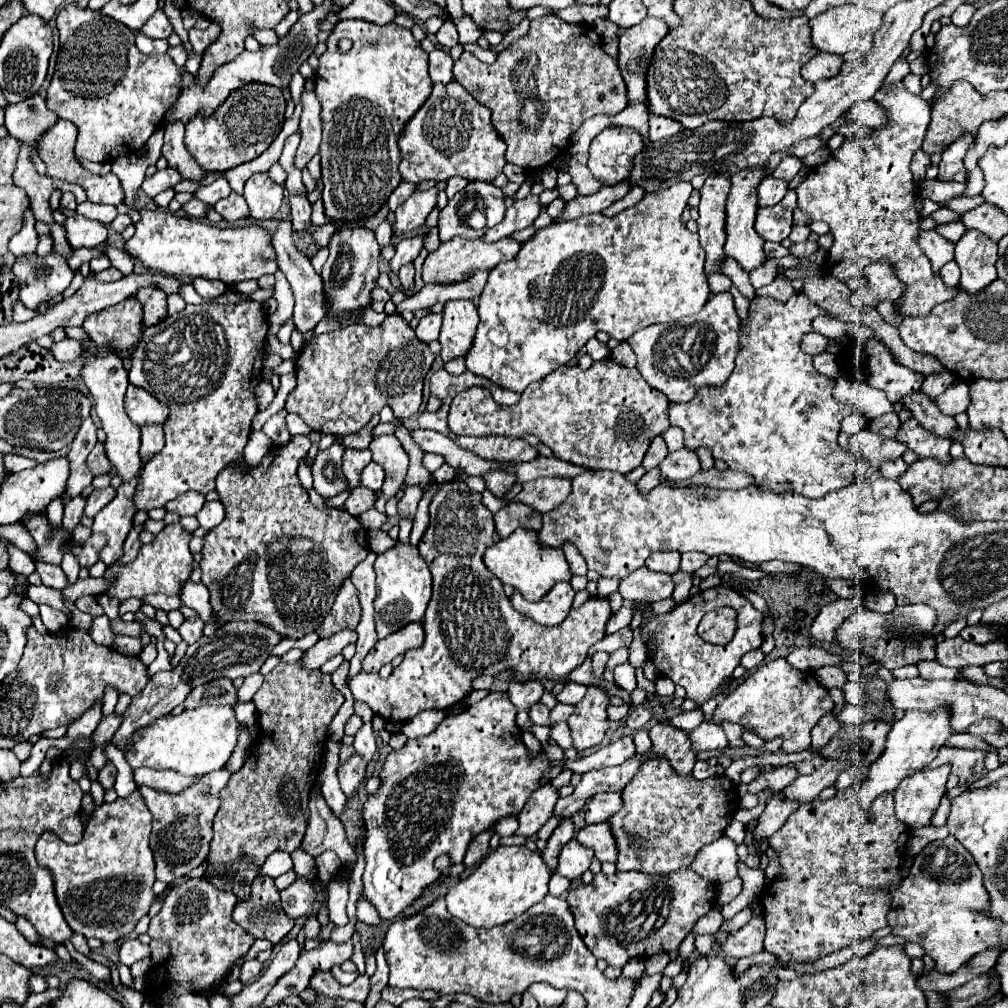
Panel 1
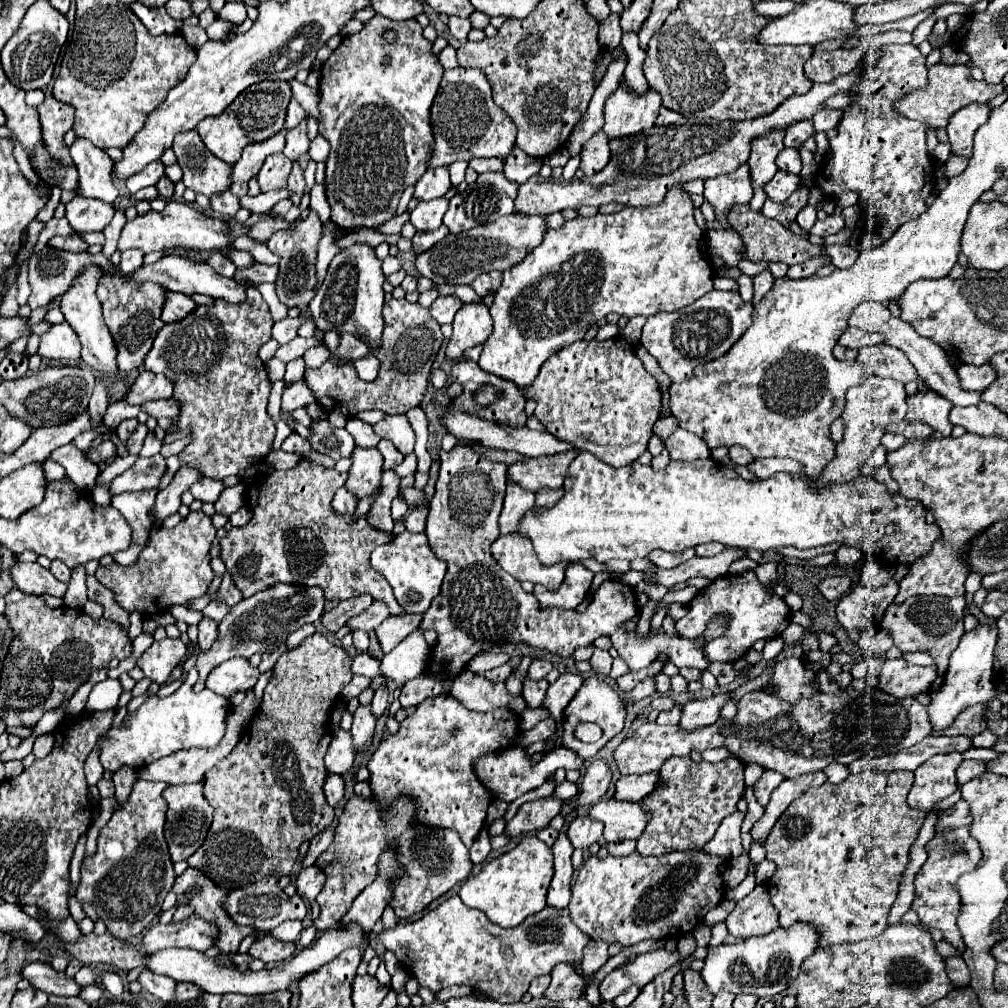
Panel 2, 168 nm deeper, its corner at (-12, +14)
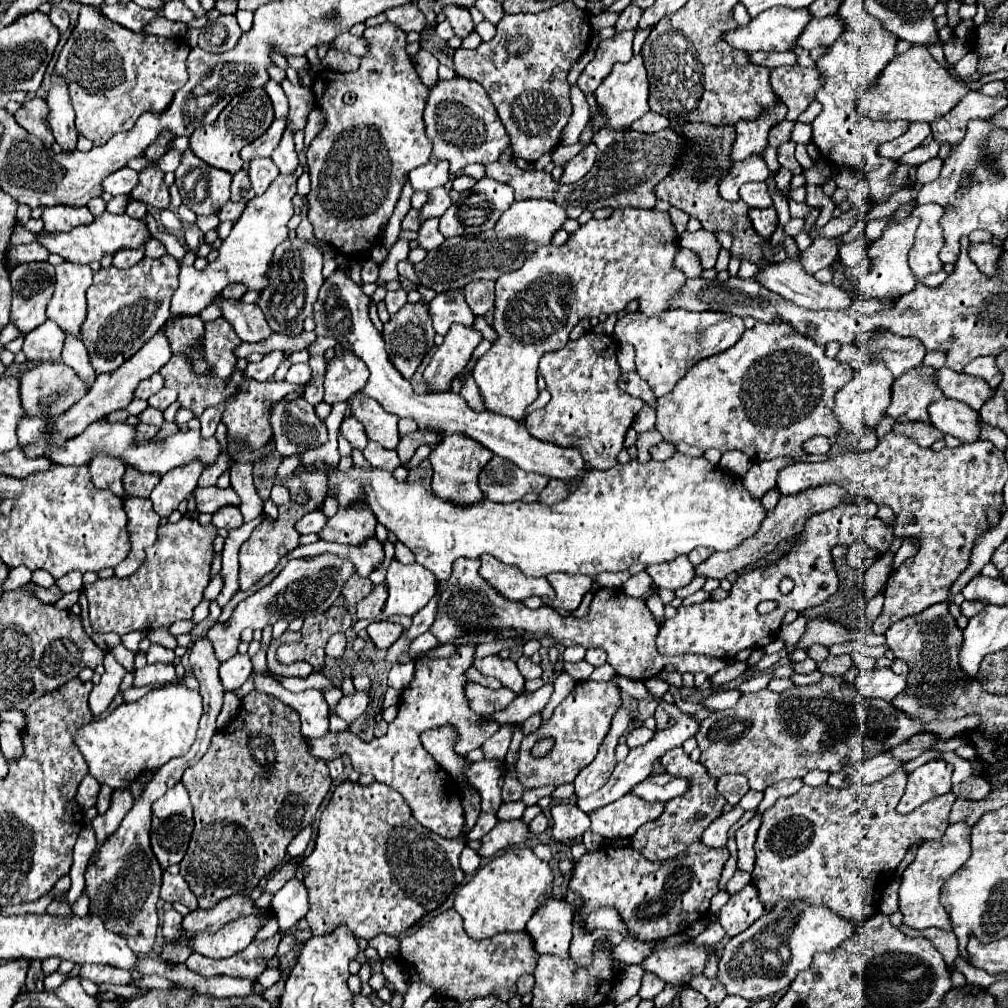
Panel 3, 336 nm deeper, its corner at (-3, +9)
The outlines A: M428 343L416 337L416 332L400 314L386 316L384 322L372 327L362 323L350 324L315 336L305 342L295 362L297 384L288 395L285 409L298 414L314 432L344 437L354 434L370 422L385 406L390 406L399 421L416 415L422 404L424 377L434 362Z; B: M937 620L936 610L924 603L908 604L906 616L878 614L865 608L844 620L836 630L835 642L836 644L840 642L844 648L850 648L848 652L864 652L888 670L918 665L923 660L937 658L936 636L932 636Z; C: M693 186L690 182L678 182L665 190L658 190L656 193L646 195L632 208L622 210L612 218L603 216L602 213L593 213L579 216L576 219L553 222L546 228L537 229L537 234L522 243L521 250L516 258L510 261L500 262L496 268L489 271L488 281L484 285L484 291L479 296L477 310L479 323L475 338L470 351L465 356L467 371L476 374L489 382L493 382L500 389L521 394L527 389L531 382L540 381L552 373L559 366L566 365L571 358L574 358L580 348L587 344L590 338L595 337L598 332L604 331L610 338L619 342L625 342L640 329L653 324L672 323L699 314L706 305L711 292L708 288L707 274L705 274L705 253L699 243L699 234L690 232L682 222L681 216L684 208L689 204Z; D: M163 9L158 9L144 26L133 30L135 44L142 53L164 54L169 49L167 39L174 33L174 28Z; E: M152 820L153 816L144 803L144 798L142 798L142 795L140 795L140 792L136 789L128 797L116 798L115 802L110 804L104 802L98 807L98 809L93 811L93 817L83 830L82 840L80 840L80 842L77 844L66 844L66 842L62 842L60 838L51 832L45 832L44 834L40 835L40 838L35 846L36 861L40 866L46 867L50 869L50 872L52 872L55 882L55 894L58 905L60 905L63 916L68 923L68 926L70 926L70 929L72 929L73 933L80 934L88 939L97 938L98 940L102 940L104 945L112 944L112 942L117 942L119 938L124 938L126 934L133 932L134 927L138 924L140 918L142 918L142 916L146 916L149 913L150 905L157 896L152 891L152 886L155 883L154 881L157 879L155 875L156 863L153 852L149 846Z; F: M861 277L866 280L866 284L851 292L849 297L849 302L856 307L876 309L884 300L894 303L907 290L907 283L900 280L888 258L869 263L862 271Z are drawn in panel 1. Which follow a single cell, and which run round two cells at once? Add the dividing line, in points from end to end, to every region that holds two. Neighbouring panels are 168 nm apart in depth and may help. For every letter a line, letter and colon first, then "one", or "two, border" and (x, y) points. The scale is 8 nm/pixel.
A: one
B: one
C: one
D: two, border (138, 29), (149, 37), (166, 39)
E: one
F: one

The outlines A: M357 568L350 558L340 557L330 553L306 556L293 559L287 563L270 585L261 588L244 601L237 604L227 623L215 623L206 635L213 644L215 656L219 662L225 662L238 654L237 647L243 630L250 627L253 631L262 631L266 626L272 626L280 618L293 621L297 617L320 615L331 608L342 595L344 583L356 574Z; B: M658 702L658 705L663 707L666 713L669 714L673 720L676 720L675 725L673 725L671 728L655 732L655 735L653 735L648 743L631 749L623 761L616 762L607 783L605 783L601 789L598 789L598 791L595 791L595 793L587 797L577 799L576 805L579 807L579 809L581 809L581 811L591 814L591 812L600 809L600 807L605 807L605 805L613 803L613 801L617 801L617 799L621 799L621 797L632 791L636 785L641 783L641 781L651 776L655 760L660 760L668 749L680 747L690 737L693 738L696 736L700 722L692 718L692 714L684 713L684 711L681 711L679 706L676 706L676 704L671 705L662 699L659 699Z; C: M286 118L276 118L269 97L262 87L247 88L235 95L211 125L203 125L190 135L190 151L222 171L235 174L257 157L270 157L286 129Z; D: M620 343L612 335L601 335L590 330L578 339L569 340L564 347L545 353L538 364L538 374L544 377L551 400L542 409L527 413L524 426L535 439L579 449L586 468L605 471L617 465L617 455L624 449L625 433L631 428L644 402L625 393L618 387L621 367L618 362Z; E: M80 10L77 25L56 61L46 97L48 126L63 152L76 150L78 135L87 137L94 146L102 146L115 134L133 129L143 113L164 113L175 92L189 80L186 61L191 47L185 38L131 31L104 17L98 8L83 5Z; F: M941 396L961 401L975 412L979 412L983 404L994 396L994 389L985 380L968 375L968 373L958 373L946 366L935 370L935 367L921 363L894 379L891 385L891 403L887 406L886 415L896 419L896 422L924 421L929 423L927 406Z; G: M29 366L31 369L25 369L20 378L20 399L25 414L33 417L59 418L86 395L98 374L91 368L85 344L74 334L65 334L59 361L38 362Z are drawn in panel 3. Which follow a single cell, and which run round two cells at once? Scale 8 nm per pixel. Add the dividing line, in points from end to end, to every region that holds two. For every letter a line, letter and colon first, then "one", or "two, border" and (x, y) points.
A: one
B: one
C: two, border (276, 118), (253, 142), (247, 144), (239, 152), (242, 161), (246, 165)
D: one
E: two, border (55, 72), (60, 73), (66, 80), (74, 113), (73, 122), (78, 134)
F: two, border (937, 370), (935, 381), (943, 395)
G: two, border (60, 359), (64, 364), (70, 366), (89, 386)

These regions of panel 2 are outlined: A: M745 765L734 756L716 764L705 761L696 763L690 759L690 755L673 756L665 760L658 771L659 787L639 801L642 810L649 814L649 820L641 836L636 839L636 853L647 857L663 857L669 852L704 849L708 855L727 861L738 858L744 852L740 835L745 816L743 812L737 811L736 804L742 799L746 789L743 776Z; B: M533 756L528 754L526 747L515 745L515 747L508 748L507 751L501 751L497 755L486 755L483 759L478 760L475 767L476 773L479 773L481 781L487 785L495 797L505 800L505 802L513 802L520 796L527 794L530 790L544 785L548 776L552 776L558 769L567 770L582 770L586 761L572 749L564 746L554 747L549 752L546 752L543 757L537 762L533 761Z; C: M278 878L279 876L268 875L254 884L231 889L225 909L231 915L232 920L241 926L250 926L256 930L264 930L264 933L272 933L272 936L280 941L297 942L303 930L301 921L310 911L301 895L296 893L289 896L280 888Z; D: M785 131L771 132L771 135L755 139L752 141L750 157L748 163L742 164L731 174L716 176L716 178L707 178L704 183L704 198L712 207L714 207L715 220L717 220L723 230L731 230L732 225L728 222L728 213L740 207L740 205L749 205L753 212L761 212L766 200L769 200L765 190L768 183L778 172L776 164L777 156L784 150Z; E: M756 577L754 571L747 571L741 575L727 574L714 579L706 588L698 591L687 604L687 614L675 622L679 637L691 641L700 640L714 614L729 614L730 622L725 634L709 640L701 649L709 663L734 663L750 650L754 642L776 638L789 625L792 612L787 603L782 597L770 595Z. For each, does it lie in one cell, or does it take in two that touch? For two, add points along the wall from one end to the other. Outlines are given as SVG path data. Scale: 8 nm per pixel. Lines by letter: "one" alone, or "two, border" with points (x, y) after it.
A: two, border (737, 811), (728, 815), (719, 824), (703, 848)
B: one
C: two, border (300, 921), (297, 919), (282, 921), (271, 932)
D: two, border (747, 163), (748, 175), (752, 186), (752, 196), (749, 199), (749, 204)
E: one

